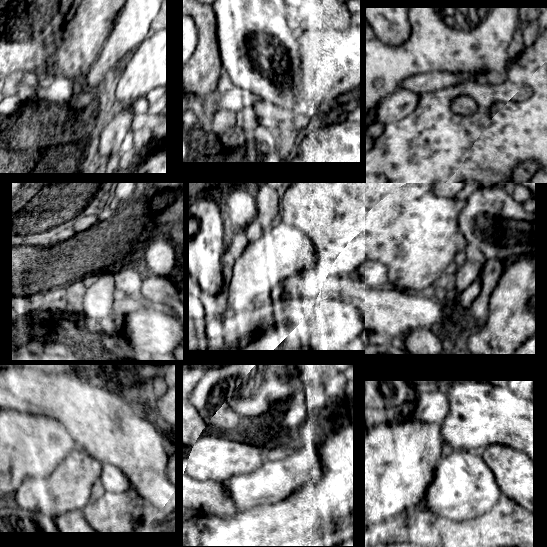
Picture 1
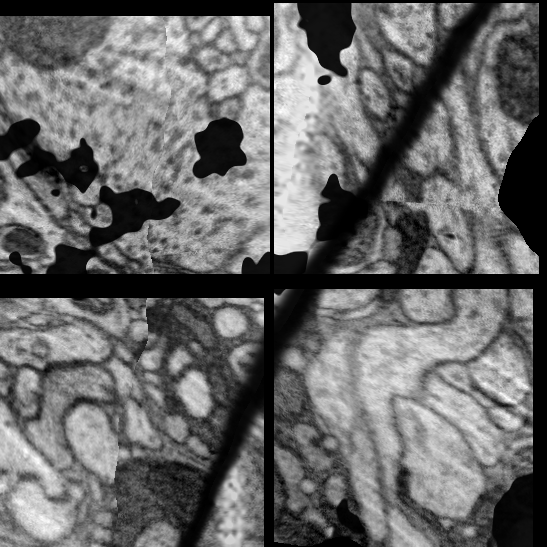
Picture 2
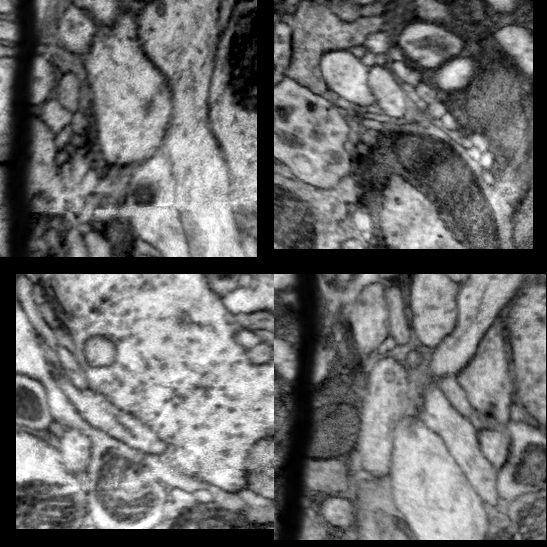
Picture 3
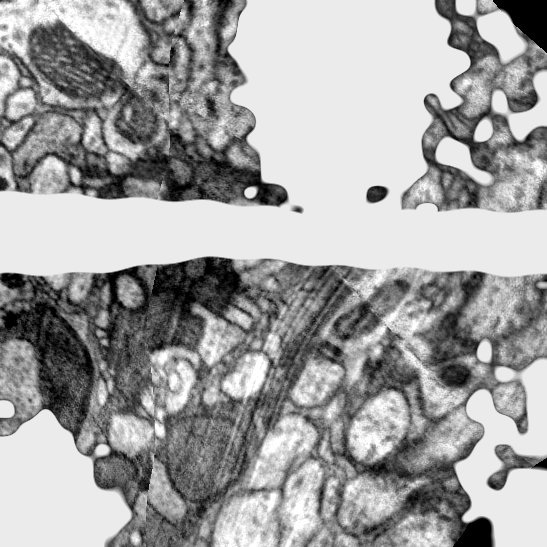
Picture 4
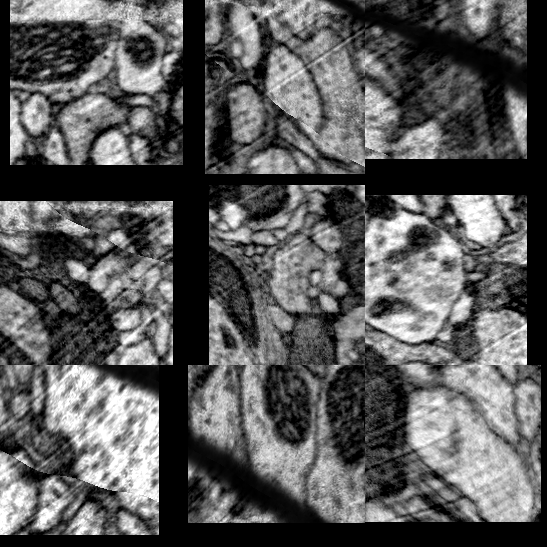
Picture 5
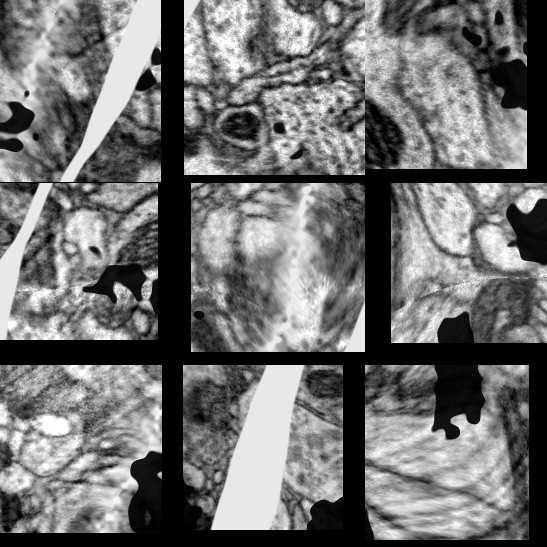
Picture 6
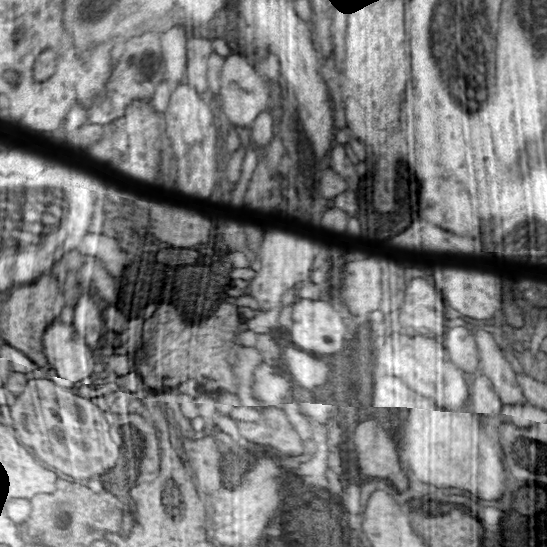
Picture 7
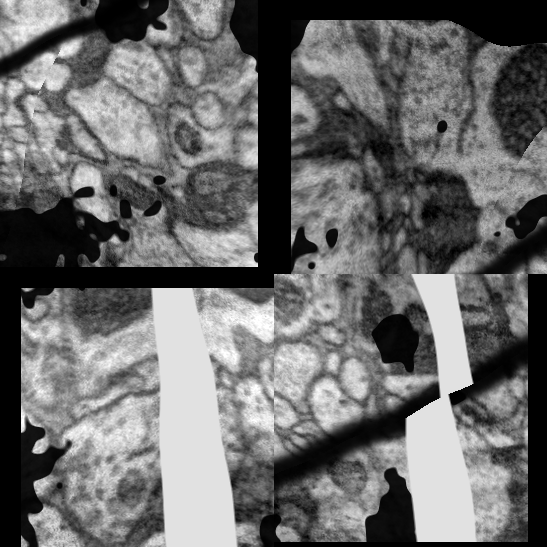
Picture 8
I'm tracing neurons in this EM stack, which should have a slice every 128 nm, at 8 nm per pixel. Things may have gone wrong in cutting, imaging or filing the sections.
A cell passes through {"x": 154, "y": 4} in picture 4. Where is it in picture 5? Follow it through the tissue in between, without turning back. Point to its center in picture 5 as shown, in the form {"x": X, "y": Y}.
{"x": 52, "y": 500}

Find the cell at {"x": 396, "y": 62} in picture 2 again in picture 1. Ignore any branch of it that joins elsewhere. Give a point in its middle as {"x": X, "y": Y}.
{"x": 432, "y": 407}

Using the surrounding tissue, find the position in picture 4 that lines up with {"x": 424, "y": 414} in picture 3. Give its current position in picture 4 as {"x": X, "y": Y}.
{"x": 290, "y": 499}

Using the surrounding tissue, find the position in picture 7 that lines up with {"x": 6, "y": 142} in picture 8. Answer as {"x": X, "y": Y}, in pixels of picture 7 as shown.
{"x": 309, "y": 420}

